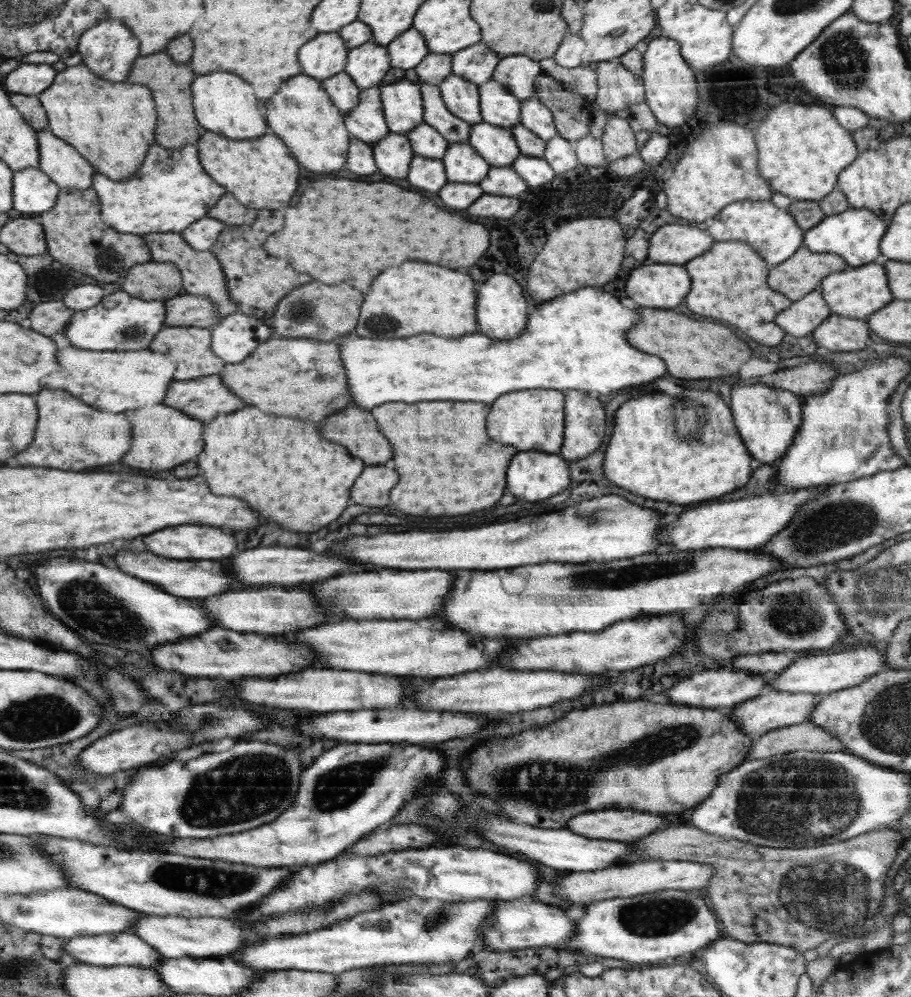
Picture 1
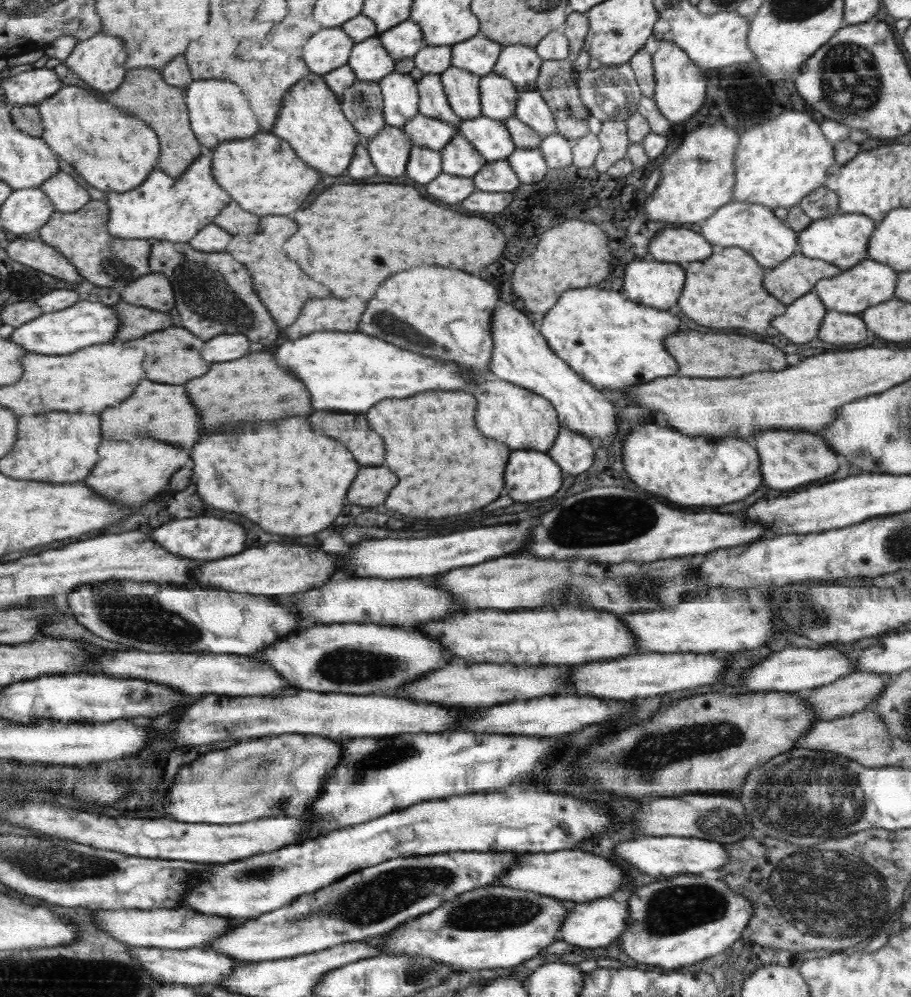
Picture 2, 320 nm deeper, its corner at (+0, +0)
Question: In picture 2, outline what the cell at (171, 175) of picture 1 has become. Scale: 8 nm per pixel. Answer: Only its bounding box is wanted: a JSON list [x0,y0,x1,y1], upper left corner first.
[108,145,230,242]

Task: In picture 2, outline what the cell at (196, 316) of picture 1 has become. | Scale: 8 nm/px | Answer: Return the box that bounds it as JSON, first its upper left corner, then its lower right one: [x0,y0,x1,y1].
[114,300,174,344]

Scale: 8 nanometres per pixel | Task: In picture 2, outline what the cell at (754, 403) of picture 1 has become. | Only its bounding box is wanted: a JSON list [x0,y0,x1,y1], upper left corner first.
[751,429,840,490]

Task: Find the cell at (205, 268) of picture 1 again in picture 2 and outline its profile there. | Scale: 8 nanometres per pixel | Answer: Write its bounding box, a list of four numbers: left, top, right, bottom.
[149,241,278,344]

